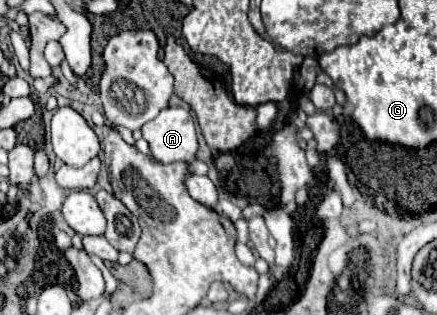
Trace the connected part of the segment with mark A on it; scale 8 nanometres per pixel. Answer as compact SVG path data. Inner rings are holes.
M168 107L142 127L150 153L160 163L192 161L198 151L198 137L192 115L184 107Z

